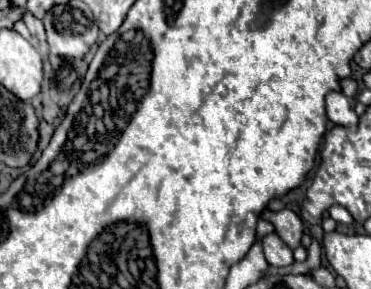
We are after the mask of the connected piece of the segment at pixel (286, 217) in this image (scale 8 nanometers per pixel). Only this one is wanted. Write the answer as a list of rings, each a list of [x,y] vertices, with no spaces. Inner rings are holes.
[[[266,210],[262,216],[268,218],[268,220],[276,226],[276,234],[278,234],[292,250],[298,248],[298,246],[302,246],[304,224],[302,224],[302,220],[300,220],[292,210],[282,210],[282,212],[270,212],[270,210]]]

